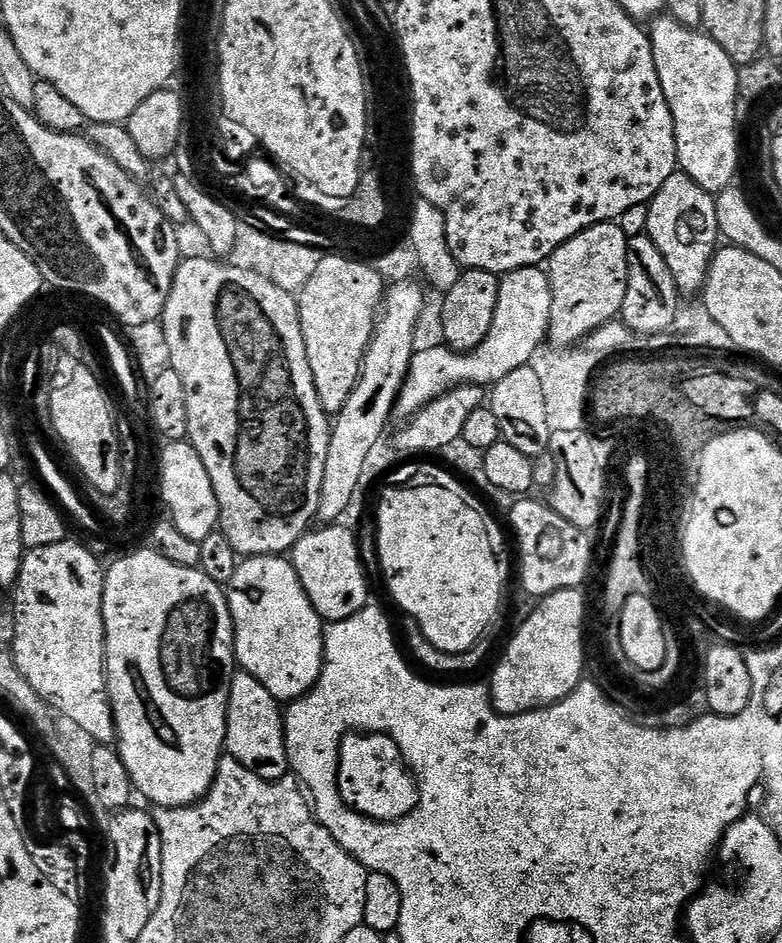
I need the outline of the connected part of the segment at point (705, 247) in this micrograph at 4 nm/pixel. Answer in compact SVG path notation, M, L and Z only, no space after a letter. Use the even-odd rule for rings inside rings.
M678 170L673 176L666 178L666 186L658 190L648 208L646 235L656 243L658 250L662 250L666 266L670 266L681 293L699 293L707 282L708 268L722 240L716 196L694 182L694 178Z

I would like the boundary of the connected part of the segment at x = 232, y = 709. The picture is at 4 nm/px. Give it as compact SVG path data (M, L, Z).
M246 671L232 677L232 694L228 703L227 755L267 780L283 780L290 772L288 742L285 736L282 704L271 696L270 690Z

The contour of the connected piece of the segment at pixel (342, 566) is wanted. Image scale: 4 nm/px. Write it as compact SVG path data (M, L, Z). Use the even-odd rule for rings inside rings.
M316 526L305 532L292 548L290 561L314 610L324 622L337 624L369 607L368 576L360 561L360 548L356 545L355 534L348 528L336 528L340 526L320 527L324 528Z

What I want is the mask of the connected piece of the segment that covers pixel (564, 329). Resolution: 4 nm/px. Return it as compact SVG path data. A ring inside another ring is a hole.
M619 223L595 224L567 240L546 262L552 291L548 340L556 343L553 345L579 345L592 332L619 317L622 302L626 302L628 242Z

